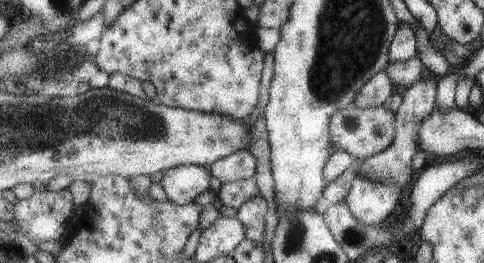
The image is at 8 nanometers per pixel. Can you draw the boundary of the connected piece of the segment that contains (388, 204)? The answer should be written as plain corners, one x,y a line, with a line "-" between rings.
358,174
345,201
363,224
385,224
401,200
401,191
397,183
385,184

